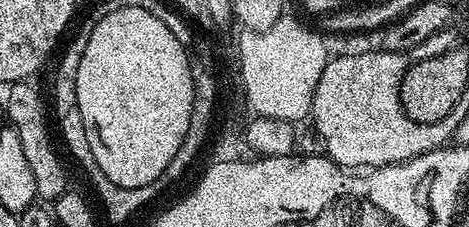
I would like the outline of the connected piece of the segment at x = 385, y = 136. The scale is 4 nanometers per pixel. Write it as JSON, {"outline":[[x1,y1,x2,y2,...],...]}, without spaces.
{"outline":[[374,52,347,53,344,57,332,56,327,62,325,71,321,71,321,79,317,83,311,104,310,120,325,139,328,148,326,156,351,171,370,171,386,165,396,165,417,155,425,155,434,149,442,149,448,144,444,137,435,137,435,129,439,129,439,121,417,123,409,119,409,115,405,115,399,98,399,88,403,76,407,74,408,58,402,53]]}

